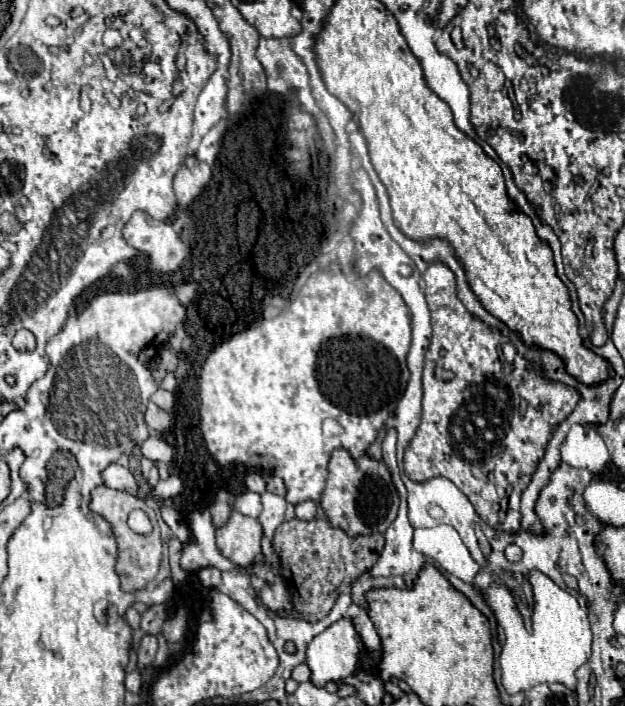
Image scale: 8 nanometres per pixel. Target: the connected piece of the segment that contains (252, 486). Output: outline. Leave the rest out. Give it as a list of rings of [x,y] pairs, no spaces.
[[[250,473],[248,477],[246,477],[246,487],[250,489],[250,491],[256,491],[256,493],[264,493],[266,491],[266,481],[264,481],[264,477],[260,475],[260,473]]]

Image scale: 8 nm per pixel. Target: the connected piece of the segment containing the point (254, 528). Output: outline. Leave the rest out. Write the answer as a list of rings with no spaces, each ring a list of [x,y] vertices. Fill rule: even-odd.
[[[238,511],[232,513],[230,521],[216,529],[218,551],[236,565],[250,565],[262,557],[260,551],[262,525],[254,517],[246,517]]]

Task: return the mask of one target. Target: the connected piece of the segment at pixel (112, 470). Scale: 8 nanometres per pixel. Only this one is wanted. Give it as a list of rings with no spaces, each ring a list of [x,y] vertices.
[[[110,465],[104,473],[104,485],[112,487],[112,489],[118,489],[118,491],[126,491],[130,495],[136,495],[138,493],[138,483],[134,479],[134,475],[130,473],[128,467],[122,467],[122,465]]]

